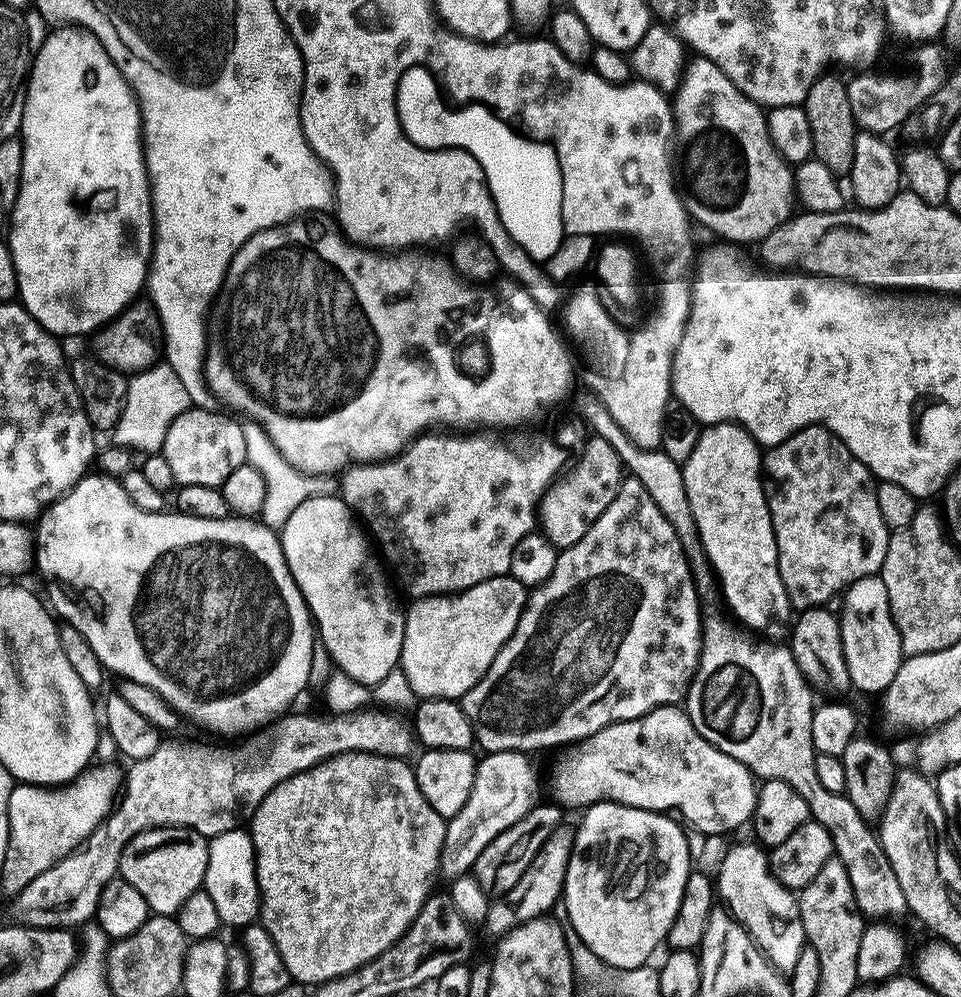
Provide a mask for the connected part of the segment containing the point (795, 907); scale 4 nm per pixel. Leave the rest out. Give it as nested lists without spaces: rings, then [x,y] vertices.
[[[736,844],[720,860],[720,873],[714,876],[714,888],[724,899],[723,907],[730,913],[732,919],[737,920],[748,932],[752,943],[764,954],[764,959],[781,974],[790,974],[798,962],[798,954],[806,947],[804,927],[800,921],[800,906],[793,889],[782,886],[772,877],[769,857],[763,847],[752,844]]]

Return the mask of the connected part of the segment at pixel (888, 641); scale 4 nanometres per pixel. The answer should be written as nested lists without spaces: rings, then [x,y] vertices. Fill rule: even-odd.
[[[878,574],[856,580],[853,584],[847,585],[842,599],[844,599],[844,609],[839,609],[838,615],[842,634],[842,650],[851,687],[853,689],[856,687],[860,692],[883,694],[893,682],[901,662],[906,658],[902,650],[898,626],[890,610],[890,594],[886,594],[886,582],[882,582]]]

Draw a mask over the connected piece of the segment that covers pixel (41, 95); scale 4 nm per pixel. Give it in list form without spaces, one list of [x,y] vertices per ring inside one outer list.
[[[60,26],[52,31],[56,32],[50,33],[41,42],[37,52],[35,49],[34,59],[30,64],[30,75],[26,80],[28,97],[24,100],[24,112],[20,116],[19,131],[24,145],[22,182],[18,190],[16,206],[10,212],[12,233],[6,237],[6,243],[12,250],[14,266],[18,274],[19,303],[23,304],[24,309],[47,332],[51,332],[57,338],[65,338],[64,336],[84,336],[87,332],[92,334],[104,328],[131,305],[128,303],[139,294],[140,288],[142,292],[148,279],[152,259],[154,225],[152,223],[152,190],[148,183],[148,168],[144,165],[140,101],[132,85],[128,83],[122,70],[118,70],[118,66],[110,58],[105,41],[97,33],[89,32],[79,26]]]

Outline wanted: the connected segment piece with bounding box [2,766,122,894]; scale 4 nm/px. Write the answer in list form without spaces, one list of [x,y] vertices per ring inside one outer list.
[[[92,766],[81,772],[67,790],[47,790],[45,787],[37,786],[32,792],[32,804],[8,804],[9,840],[2,873],[4,873],[4,888],[9,894],[20,892],[30,885],[34,878],[38,878],[38,874],[50,870],[50,866],[57,864],[63,856],[70,855],[88,839],[88,835],[95,828],[101,827],[107,820],[108,813],[114,807],[122,780],[119,775],[116,777],[114,773],[96,767]]]

